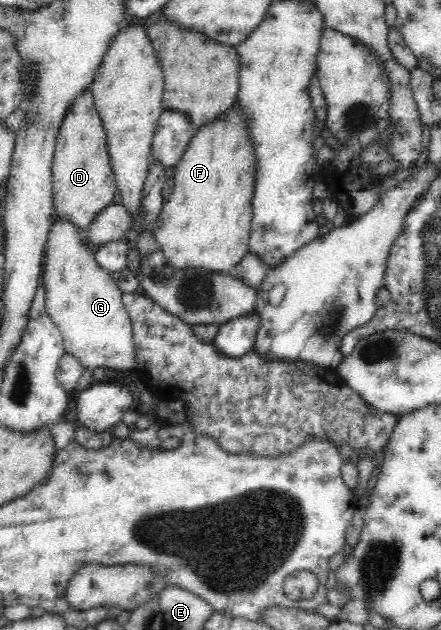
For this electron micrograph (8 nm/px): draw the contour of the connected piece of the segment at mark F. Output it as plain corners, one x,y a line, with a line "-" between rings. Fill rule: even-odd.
236,101
225,116
211,125
197,129
186,152
183,153
182,160
179,160
174,168
172,195
162,205
160,214
154,221
155,241
163,247
166,263
175,269
205,270
207,273
227,275
230,268
241,264
249,252
255,174
253,150
249,146
245,123
238,113

